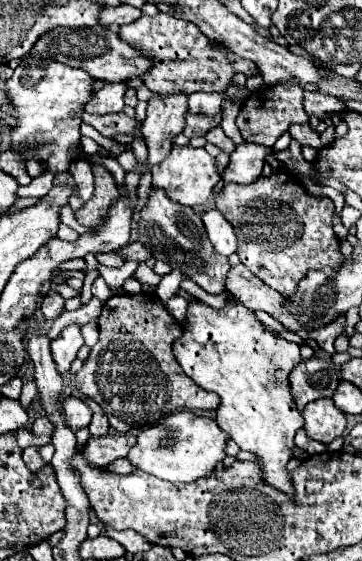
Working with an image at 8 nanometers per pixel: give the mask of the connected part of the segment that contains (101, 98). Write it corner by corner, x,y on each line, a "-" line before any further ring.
105,84
101,90
97,90
91,100
87,102
85,110
89,114
113,114
113,112
121,112
123,110
123,94
125,94
127,86
125,84

